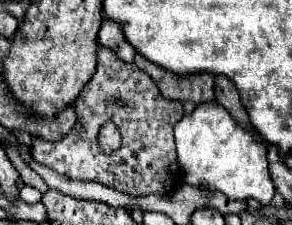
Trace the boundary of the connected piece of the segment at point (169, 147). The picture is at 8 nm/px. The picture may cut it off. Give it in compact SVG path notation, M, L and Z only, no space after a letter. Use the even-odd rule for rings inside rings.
M98 48L96 74L74 100L76 126L64 140L50 142L32 136L30 152L34 160L70 180L92 180L130 196L148 196L174 190L180 184L180 164L174 148L174 124L184 116L182 102L162 98L152 78L136 64L122 62L112 50ZM104 122L114 122L122 142L114 154L104 154L98 144L98 132Z

